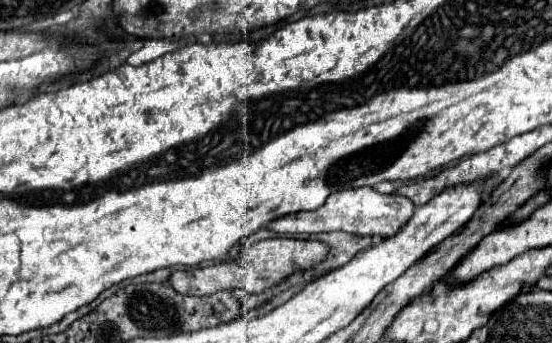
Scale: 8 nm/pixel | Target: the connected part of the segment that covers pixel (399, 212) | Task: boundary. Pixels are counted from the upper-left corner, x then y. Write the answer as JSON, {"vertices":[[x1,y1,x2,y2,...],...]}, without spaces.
{"vertices":[[364,186,364,190,340,190,340,194,332,194,328,202,320,210,312,212,300,212,300,214,286,214,284,218,278,218,270,228,280,234,296,234,296,232,332,232,332,230,344,230,350,234,368,234,368,236,382,236,390,238,394,236,414,214,414,202,400,194,382,194,374,188]]}

